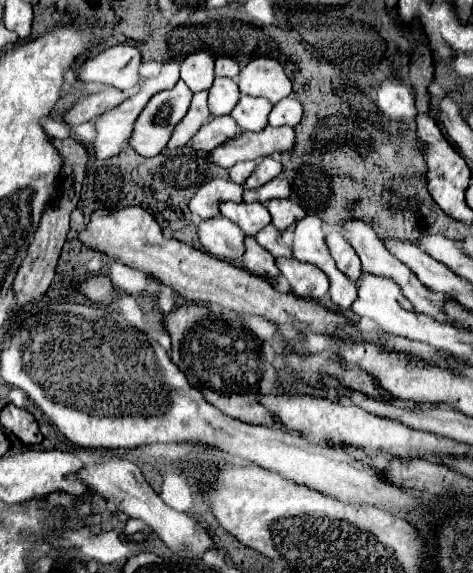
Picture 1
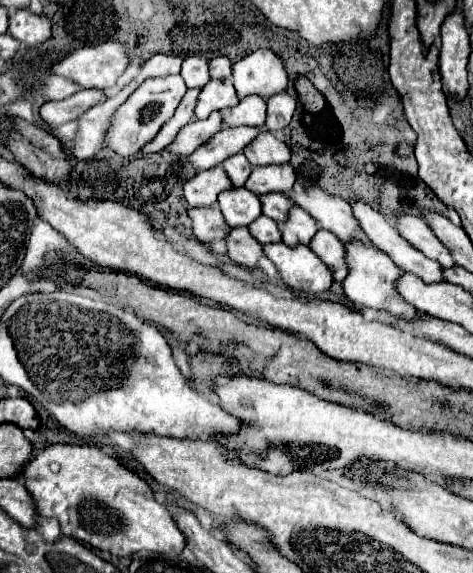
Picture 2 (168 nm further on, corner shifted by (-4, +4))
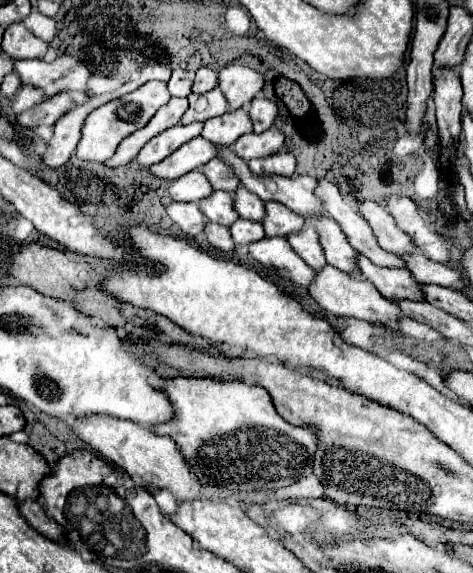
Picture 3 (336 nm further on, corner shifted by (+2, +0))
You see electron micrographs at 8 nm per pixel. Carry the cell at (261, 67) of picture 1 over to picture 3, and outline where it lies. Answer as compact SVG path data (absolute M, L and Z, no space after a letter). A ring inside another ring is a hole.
M226 66L218 72L218 88L222 90L228 108L238 110L246 108L252 98L264 88L264 78L248 66Z

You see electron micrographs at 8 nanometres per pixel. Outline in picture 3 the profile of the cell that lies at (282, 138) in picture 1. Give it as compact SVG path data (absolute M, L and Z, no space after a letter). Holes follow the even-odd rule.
M202 136L186 142L176 152L172 152L168 158L164 158L158 164L152 164L148 170L164 180L174 180L178 176L184 176L186 172L204 166L208 160L216 156L216 144L204 140Z

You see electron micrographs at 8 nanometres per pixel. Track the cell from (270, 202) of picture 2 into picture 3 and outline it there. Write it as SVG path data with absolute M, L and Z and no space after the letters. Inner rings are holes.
M242 186L234 192L234 208L240 218L248 218L248 220L256 220L256 222L260 222L264 218L264 202Z

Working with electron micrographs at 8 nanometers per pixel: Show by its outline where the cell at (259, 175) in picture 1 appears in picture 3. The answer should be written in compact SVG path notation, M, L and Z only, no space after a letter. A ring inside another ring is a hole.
M268 130L262 134L244 134L236 140L236 144L232 146L236 156L240 156L242 160L252 160L252 158L262 158L262 156L270 156L274 152L278 152L284 144L284 134L280 130Z

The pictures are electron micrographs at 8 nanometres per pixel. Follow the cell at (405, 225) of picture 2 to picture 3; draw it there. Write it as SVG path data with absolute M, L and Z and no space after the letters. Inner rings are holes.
M364 200L364 202L360 202L358 212L370 224L380 248L384 248L386 252L392 252L392 254L400 256L400 254L412 254L416 250L416 246L412 244L410 236L406 236L396 226L392 216L380 204Z

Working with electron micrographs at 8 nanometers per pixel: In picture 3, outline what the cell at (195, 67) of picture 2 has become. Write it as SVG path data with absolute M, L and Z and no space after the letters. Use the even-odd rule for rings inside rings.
M174 70L172 78L168 80L168 92L170 96L178 96L178 98L186 98L190 94L192 82L186 78L184 70Z

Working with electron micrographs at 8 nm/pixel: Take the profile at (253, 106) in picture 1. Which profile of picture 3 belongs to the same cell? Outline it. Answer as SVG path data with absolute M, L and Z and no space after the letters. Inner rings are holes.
M240 108L234 112L228 110L222 116L206 120L200 136L218 146L232 146L242 134L248 134L248 132L252 132L252 120L250 120L248 112L244 108Z

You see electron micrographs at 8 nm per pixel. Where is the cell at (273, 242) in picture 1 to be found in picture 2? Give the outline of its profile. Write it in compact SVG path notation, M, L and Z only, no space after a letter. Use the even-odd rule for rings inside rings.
M260 216L258 220L254 220L248 226L250 234L260 242L260 244L270 244L270 242L282 242L282 234L280 228L274 220L270 220L268 216Z

